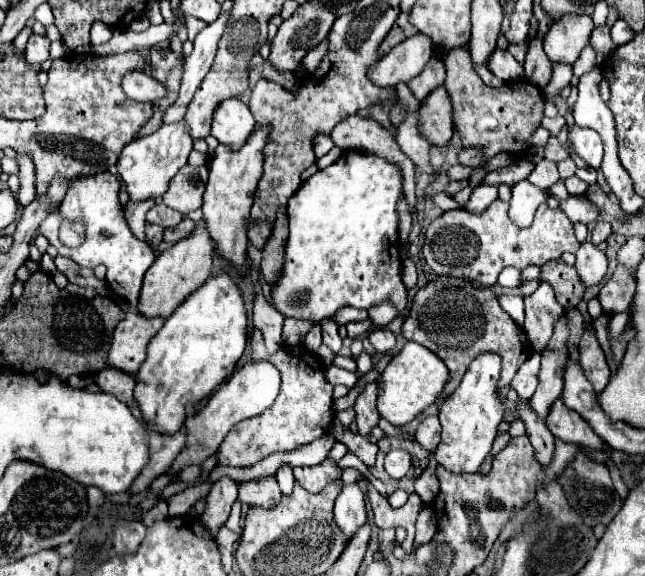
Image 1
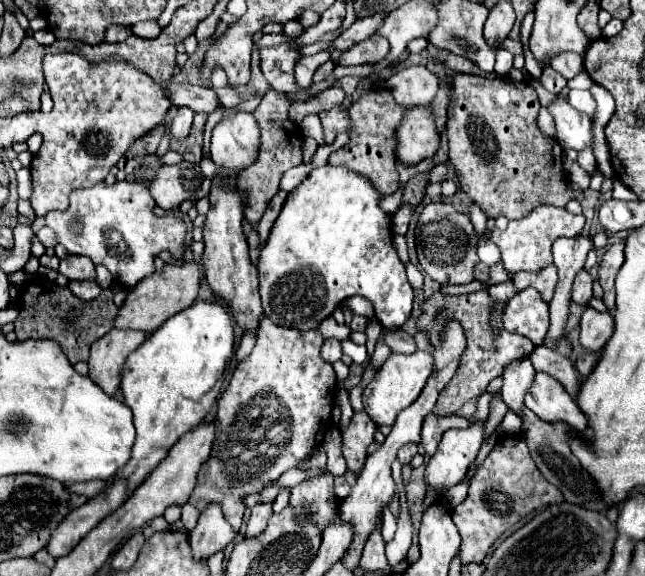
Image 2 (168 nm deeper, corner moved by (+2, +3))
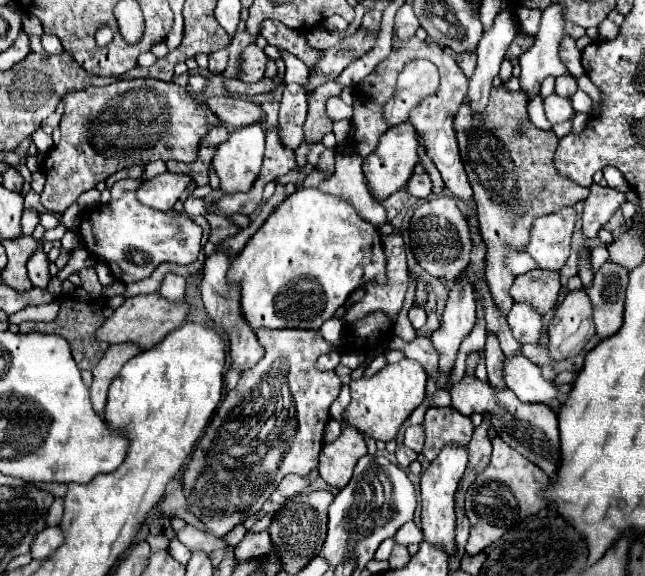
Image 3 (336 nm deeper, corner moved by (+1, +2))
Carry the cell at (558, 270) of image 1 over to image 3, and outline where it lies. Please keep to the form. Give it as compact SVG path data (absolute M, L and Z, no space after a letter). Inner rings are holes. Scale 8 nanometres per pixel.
M530 270L526 274L516 276L510 296L514 302L528 302L532 308L546 316L550 310L558 304L558 292L560 292L560 278L558 272L550 270Z

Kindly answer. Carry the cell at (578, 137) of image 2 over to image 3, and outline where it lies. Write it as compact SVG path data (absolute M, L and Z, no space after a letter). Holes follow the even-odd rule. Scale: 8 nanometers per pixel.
M556 94L544 98L544 110L546 110L548 122L552 122L552 124L558 124L558 122L568 120L572 116L572 112L574 112L570 100L562 100Z

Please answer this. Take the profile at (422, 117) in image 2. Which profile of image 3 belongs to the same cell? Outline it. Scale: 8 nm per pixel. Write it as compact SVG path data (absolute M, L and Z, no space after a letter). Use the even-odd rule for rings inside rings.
M410 122L406 124L400 124L400 126L394 126L394 128L388 128L382 136L380 136L380 142L378 142L378 148L364 160L362 164L362 170L364 170L364 178L366 178L366 186L370 190L370 194L376 198L376 200L386 200L390 194L394 194L396 190L404 188L408 178L412 176L412 170L414 166L418 164L418 154L416 154L416 148L418 148L418 140L416 140L416 130Z

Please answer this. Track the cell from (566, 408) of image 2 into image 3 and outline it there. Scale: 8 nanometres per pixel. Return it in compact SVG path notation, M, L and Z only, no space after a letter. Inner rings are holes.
M522 354L504 356L502 360L502 378L506 386L522 402L550 402L558 390L552 382L542 378L542 372Z

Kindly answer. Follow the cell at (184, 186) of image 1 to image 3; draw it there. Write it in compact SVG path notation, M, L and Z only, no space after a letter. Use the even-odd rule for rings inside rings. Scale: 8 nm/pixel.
M164 172L152 180L146 180L136 190L136 198L150 208L168 212L178 202L180 194L186 190L190 178L186 174Z

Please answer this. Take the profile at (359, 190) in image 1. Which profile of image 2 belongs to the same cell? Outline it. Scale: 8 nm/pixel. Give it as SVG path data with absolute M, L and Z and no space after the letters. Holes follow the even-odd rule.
M341 165L313 169L307 179L287 195L283 211L273 225L265 247L261 247L259 257L263 311L273 323L299 331L317 329L317 325L327 319L343 299L353 295L371 301L375 317L385 329L397 329L407 321L413 309L413 289L407 281L405 265L393 247L391 215L379 207L381 197L383 195L365 175Z

